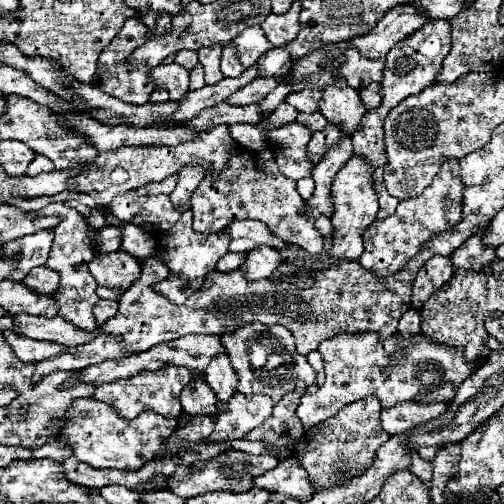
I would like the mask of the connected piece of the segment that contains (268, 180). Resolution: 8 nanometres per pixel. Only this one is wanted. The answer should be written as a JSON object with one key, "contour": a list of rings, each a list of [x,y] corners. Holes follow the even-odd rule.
{"contour":[[[239,151],[231,155],[229,167],[221,171],[221,177],[215,181],[213,177],[205,177],[201,187],[191,199],[193,211],[193,229],[203,235],[217,233],[225,229],[235,219],[255,219],[269,227],[269,231],[283,239],[287,245],[303,247],[309,253],[319,253],[325,245],[325,239],[315,229],[315,219],[301,215],[301,207],[305,201],[297,193],[295,181],[285,179],[281,171],[277,171],[275,161],[265,161],[253,151]],[[231,177],[237,177],[233,183]]]}

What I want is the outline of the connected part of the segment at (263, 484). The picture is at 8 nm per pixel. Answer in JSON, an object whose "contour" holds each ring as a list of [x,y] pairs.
{"contour":[[[293,457],[279,461],[279,465],[273,471],[253,479],[253,487],[265,489],[271,493],[291,495],[295,499],[311,497],[309,479],[305,479],[305,471],[301,471],[301,467],[297,467],[297,461]]]}

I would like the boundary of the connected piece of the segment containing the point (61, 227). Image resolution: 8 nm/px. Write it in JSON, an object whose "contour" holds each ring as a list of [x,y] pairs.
{"contour":[[[49,203],[47,207],[43,207],[39,211],[39,215],[61,215],[63,217],[63,221],[55,227],[55,239],[53,239],[53,247],[51,247],[51,253],[47,259],[47,265],[61,275],[61,283],[59,283],[57,291],[53,293],[53,299],[59,305],[59,317],[63,317],[65,321],[73,323],[75,327],[79,327],[83,331],[93,331],[97,327],[97,323],[93,319],[93,307],[99,301],[99,297],[95,293],[97,283],[91,277],[89,267],[87,267],[89,261],[95,257],[95,251],[91,249],[89,239],[85,239],[87,223],[85,223],[85,219],[81,219],[81,215],[75,209],[63,205],[63,203]]]}

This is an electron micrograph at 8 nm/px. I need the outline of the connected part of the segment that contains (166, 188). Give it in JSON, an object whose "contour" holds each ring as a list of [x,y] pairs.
{"contour":[[[169,175],[167,179],[163,179],[161,183],[151,183],[151,185],[145,185],[141,189],[143,195],[151,197],[151,195],[169,195],[173,189],[175,189],[175,183],[177,183],[177,177],[175,175]]]}

